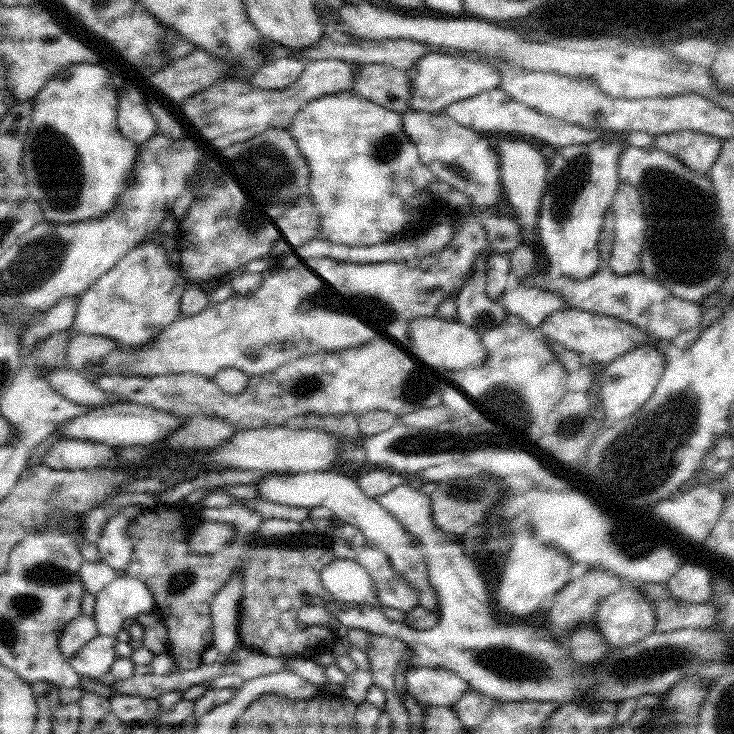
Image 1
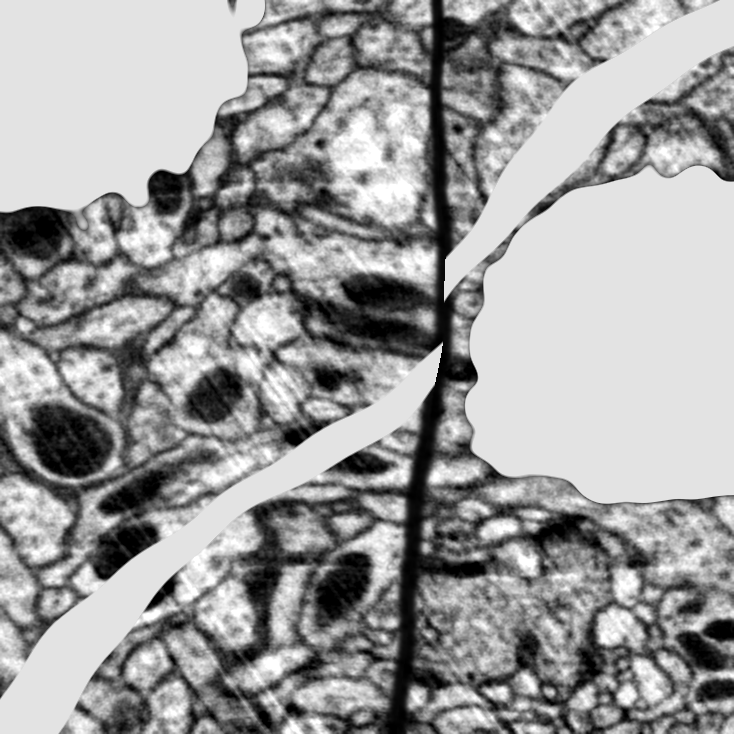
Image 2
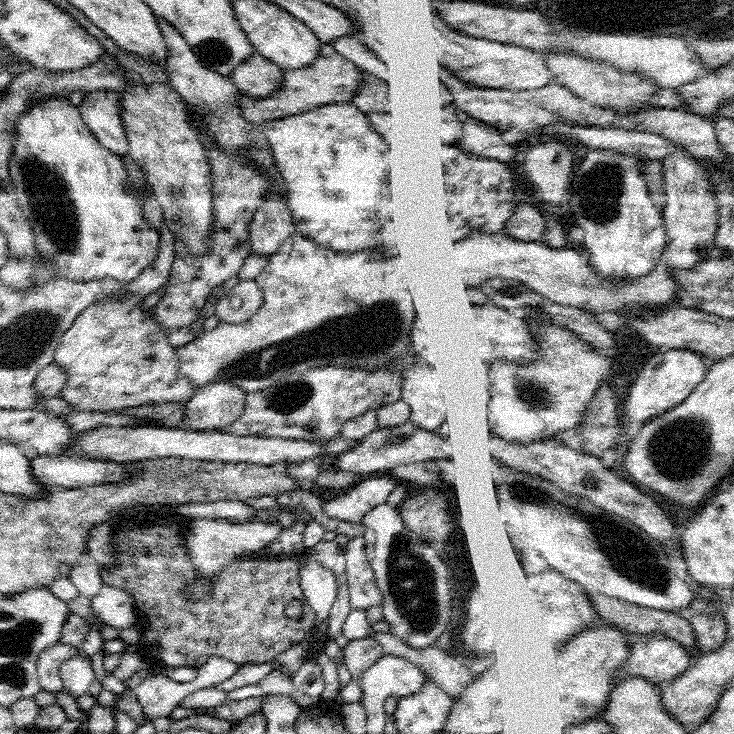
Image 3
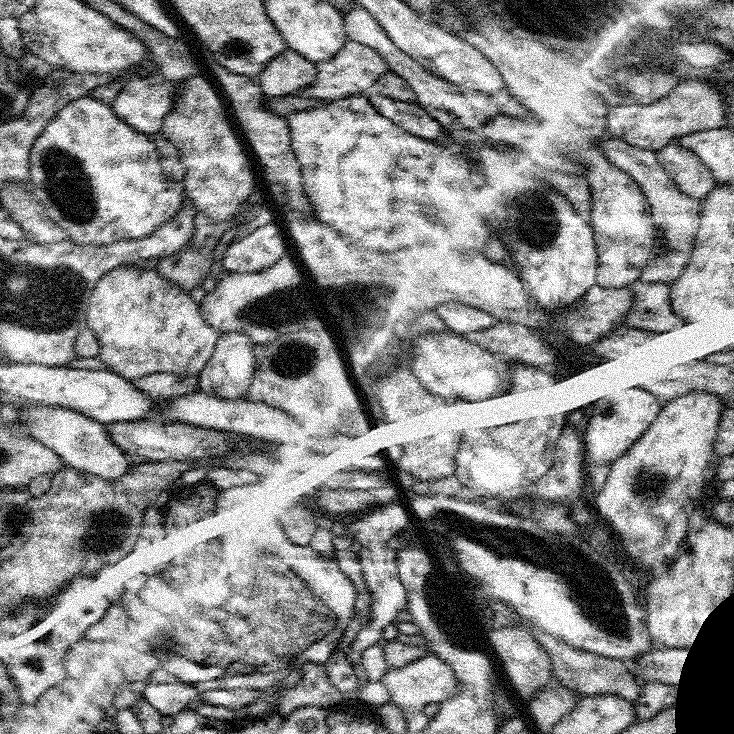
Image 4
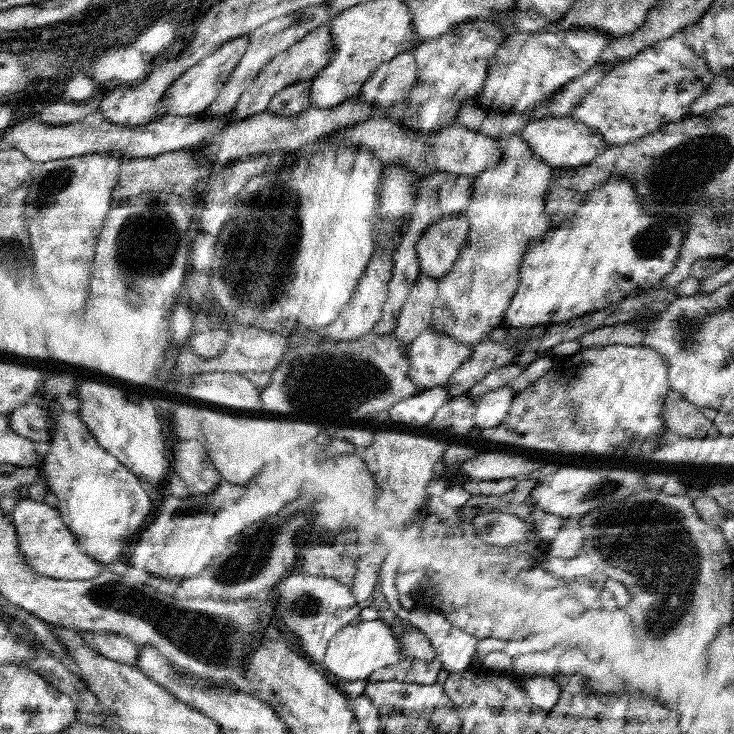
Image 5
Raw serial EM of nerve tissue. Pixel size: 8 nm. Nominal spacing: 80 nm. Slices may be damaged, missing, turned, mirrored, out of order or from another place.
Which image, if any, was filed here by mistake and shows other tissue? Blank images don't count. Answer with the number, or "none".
none

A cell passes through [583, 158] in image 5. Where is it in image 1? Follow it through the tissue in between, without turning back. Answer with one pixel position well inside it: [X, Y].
[132, 121]

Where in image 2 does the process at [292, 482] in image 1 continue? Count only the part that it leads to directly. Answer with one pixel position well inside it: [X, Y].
[352, 574]

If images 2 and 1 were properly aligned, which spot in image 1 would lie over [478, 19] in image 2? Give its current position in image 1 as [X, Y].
[212, 62]

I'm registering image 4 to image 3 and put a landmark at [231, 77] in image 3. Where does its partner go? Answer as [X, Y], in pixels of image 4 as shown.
[253, 68]

